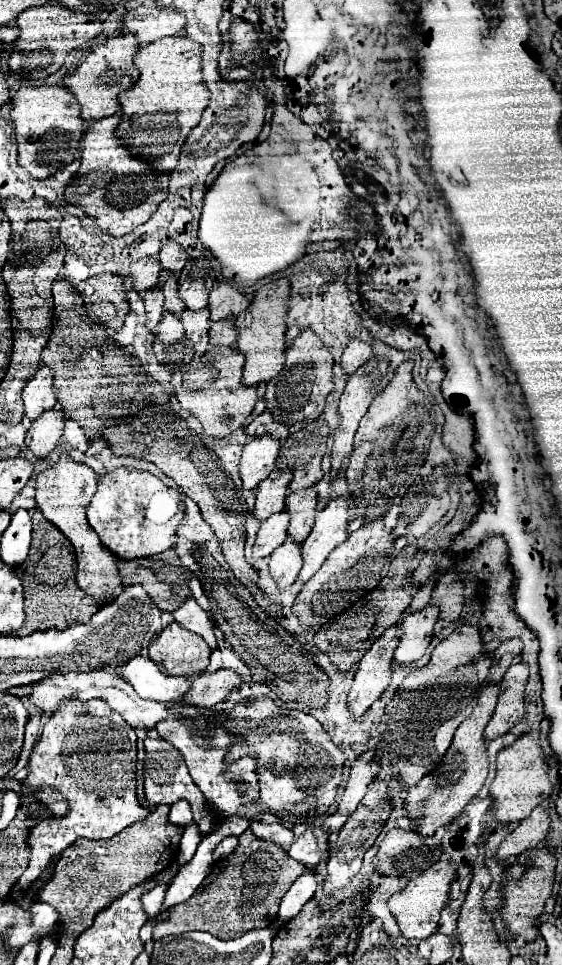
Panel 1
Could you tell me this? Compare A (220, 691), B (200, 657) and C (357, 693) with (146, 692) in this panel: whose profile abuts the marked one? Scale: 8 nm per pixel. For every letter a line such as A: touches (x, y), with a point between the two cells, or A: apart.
A: touches (186, 690)
B: touches (164, 672)
C: apart

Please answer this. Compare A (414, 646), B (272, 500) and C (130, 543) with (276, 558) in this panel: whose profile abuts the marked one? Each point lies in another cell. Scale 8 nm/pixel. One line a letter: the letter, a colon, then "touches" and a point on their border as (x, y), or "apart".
A: apart
B: apart
C: apart

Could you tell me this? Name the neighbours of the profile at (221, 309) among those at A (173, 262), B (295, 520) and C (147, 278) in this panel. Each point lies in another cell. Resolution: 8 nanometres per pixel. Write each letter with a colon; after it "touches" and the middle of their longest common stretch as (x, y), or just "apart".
A: apart
B: apart
C: apart

